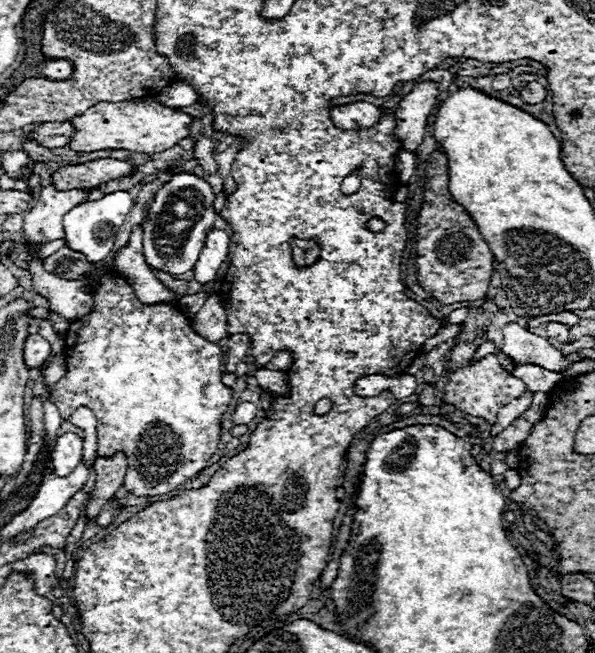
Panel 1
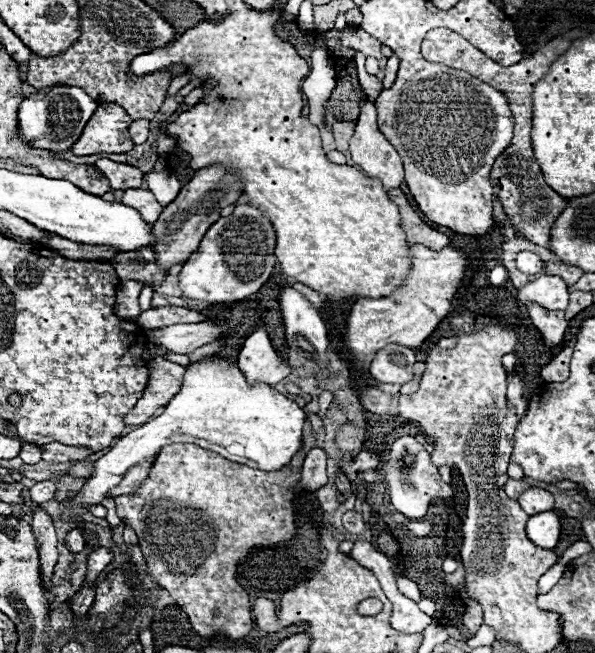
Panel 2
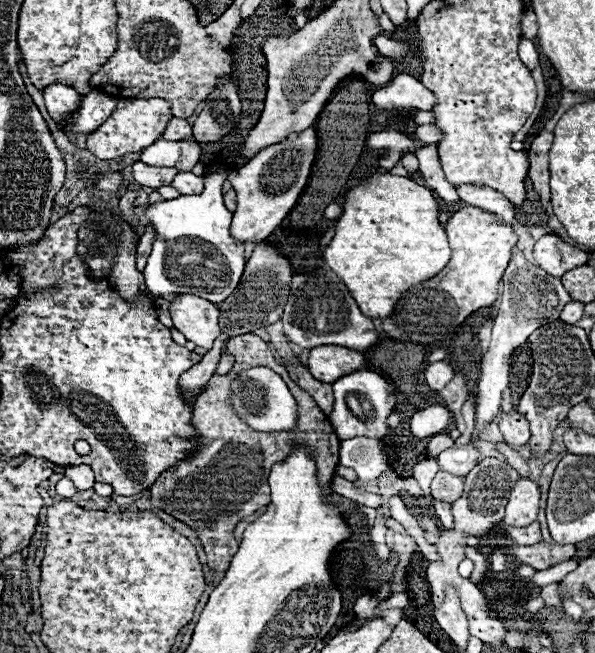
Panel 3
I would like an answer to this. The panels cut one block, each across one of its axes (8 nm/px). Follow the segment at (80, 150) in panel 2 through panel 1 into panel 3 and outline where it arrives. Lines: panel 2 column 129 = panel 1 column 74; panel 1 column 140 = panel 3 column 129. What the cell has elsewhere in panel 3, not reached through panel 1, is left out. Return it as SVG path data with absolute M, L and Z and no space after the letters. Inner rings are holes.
M122 98L112 112L112 116L88 136L86 148L100 160L112 160L126 156L130 152L142 152L150 144L154 144L162 132L166 130L168 120L174 118L170 104L160 98L148 98L148 100L136 100L136 98Z

